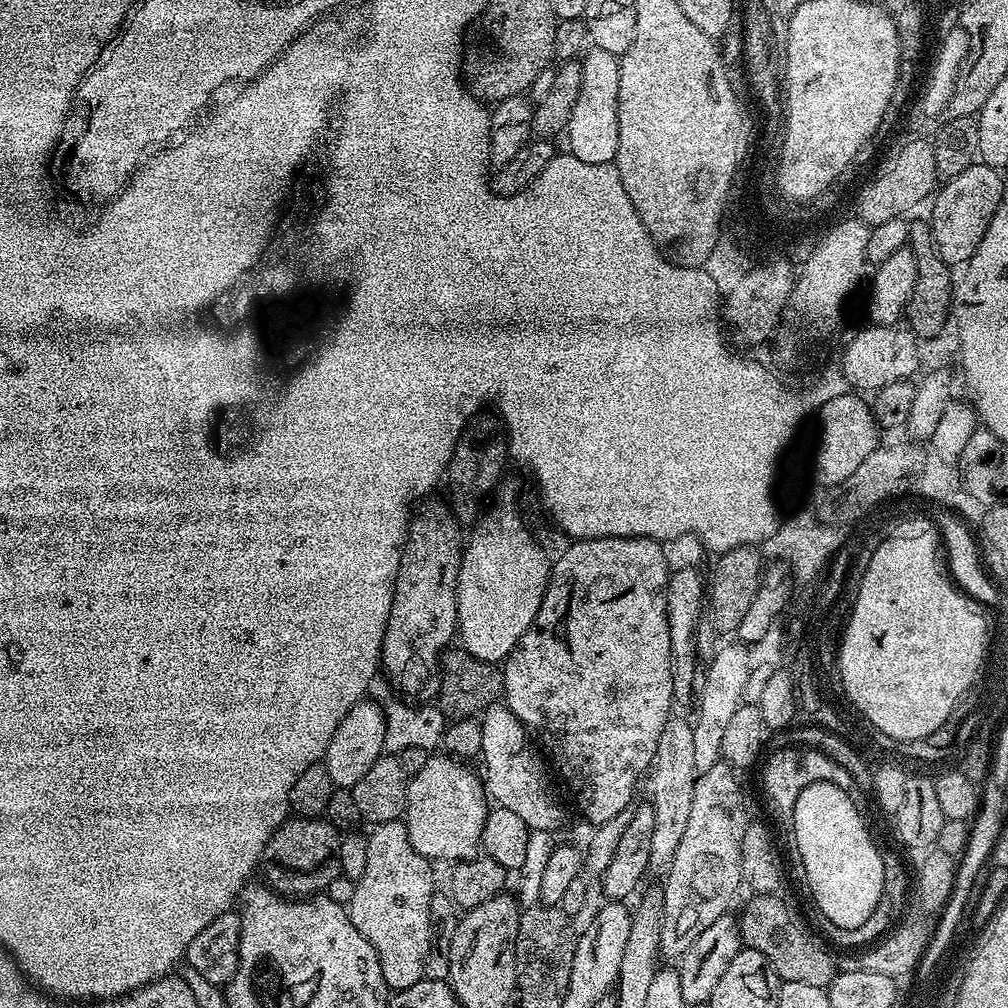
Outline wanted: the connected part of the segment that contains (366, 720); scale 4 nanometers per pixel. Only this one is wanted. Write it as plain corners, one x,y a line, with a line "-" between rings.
367,698
355,700
343,711
334,730
324,739
318,763
326,770
327,779
332,789
338,792
347,792
370,770
370,766
381,763
384,749
384,715
382,710
373,701

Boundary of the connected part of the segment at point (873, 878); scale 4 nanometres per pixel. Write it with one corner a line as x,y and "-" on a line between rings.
818,779
814,782
806,782
806,786
802,786
802,790
798,790
794,814
790,817
790,824
796,827
796,852
800,855
800,872
804,875
804,884
808,887
808,896
812,899
812,904
816,907
817,914
820,915
830,927
837,928
840,934
847,934
850,930
862,926
862,922
866,922
866,918
873,916
880,903
880,895
884,891
882,848
876,845
876,840
872,837
872,832
868,829
867,822
860,817
860,812
856,808
859,808
857,801
849,798
848,795
846,795
846,790
842,790
842,786
838,786
838,782

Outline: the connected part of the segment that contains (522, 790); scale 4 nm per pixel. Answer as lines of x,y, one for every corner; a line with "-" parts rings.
503,706
486,708
478,716
480,722
480,751
478,763
484,777
486,795
496,812
510,814
522,822
534,838
556,846
564,832
564,816
554,793
548,789
548,776
532,753
529,733
512,711

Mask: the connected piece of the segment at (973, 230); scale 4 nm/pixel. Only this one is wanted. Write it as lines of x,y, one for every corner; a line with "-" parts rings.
971,166
960,176
953,177
947,186
949,188
937,198
932,208
928,228
932,232
934,250
944,263
959,266
963,264
966,254
974,250
974,242
978,242
978,234
982,234
982,226
986,226
986,218
990,218
998,202
1000,182
995,171

